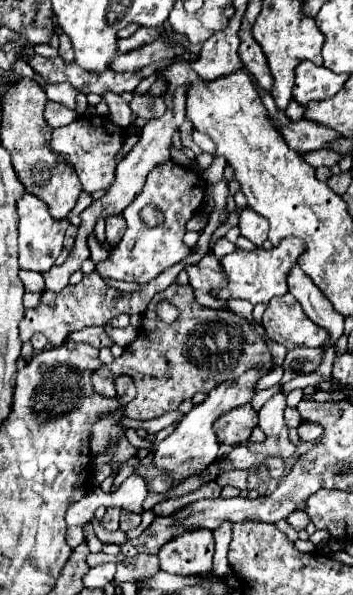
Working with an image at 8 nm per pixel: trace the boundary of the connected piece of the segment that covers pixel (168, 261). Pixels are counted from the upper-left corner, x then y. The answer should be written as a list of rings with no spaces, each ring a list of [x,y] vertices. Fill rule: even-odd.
[[[169,161],[169,165],[163,165],[161,169],[153,169],[153,173],[149,173],[147,183],[143,187],[143,191],[139,193],[139,197],[123,211],[123,217],[127,221],[127,231],[123,235],[123,241],[117,243],[111,249],[111,255],[103,261],[97,263],[97,273],[105,279],[119,279],[119,281],[135,281],[135,283],[149,283],[151,279],[155,279],[159,273],[163,273],[167,267],[183,261],[189,253],[189,247],[183,243],[183,235],[185,235],[185,223],[193,217],[193,213],[201,207],[203,197],[205,197],[205,181],[201,183],[201,177],[195,171],[185,171],[181,165]],[[145,205],[157,205],[165,219],[161,225],[157,225],[155,229],[147,229],[141,219],[139,219],[139,211]]]

